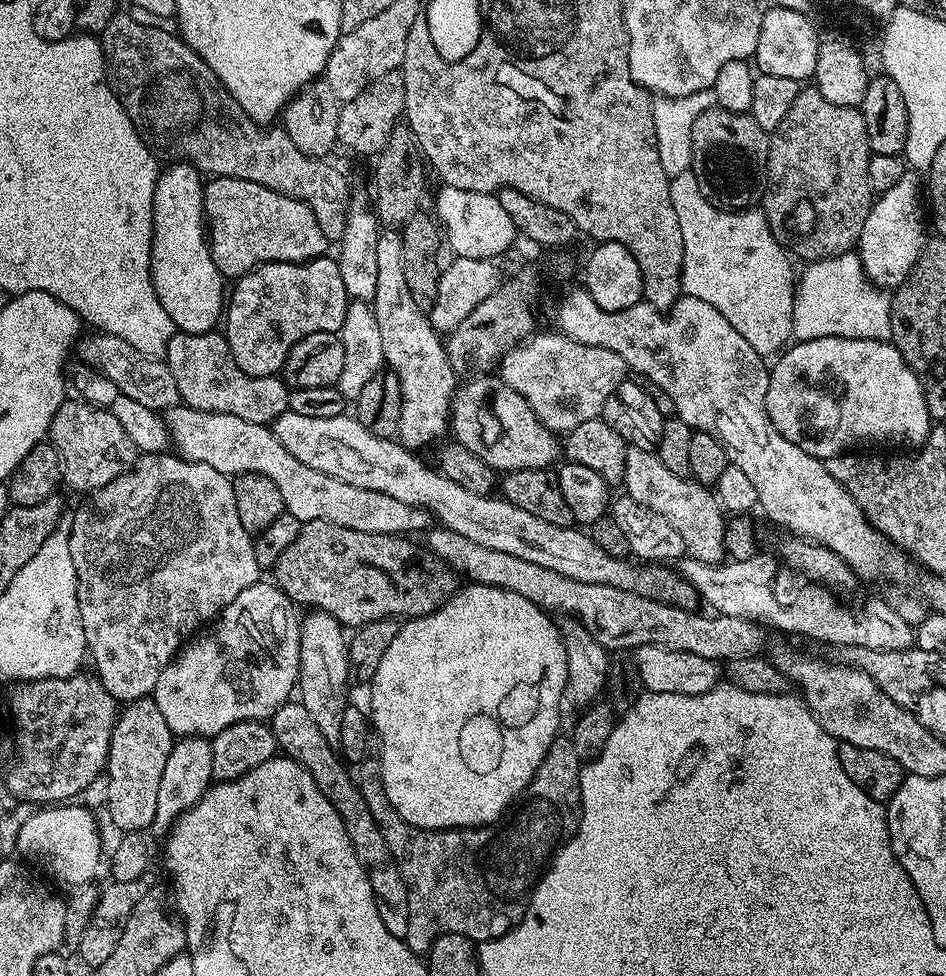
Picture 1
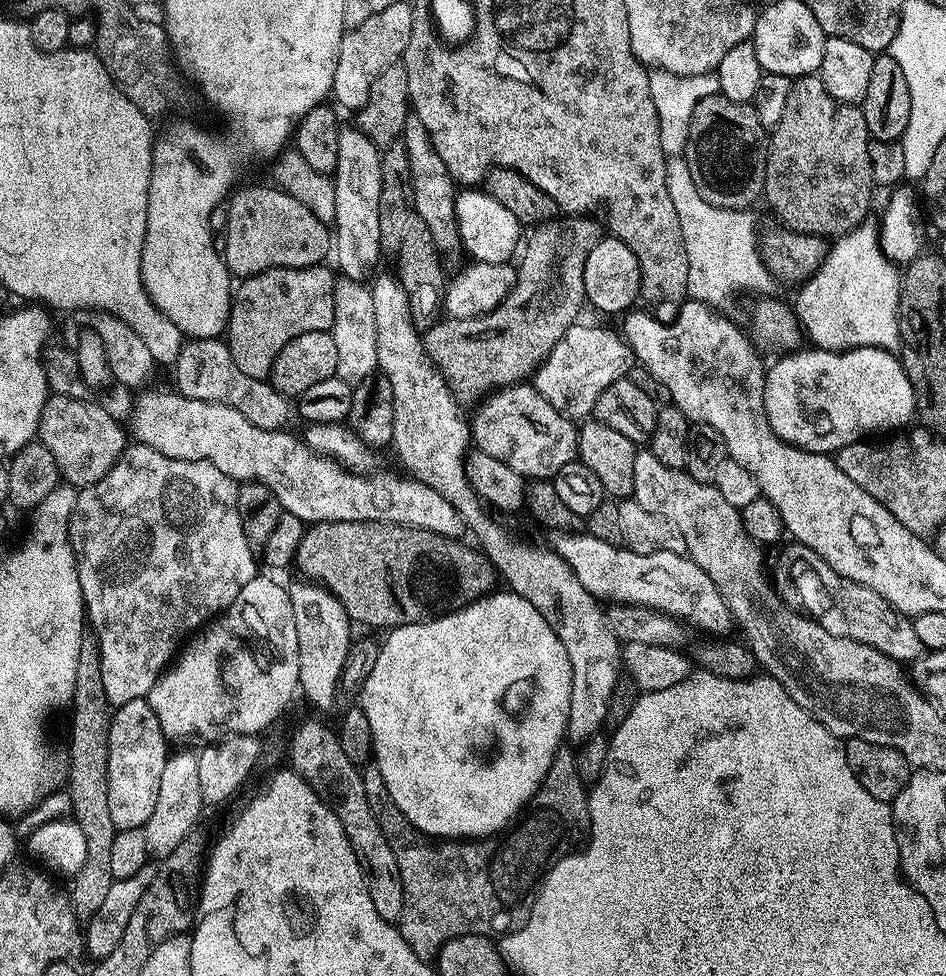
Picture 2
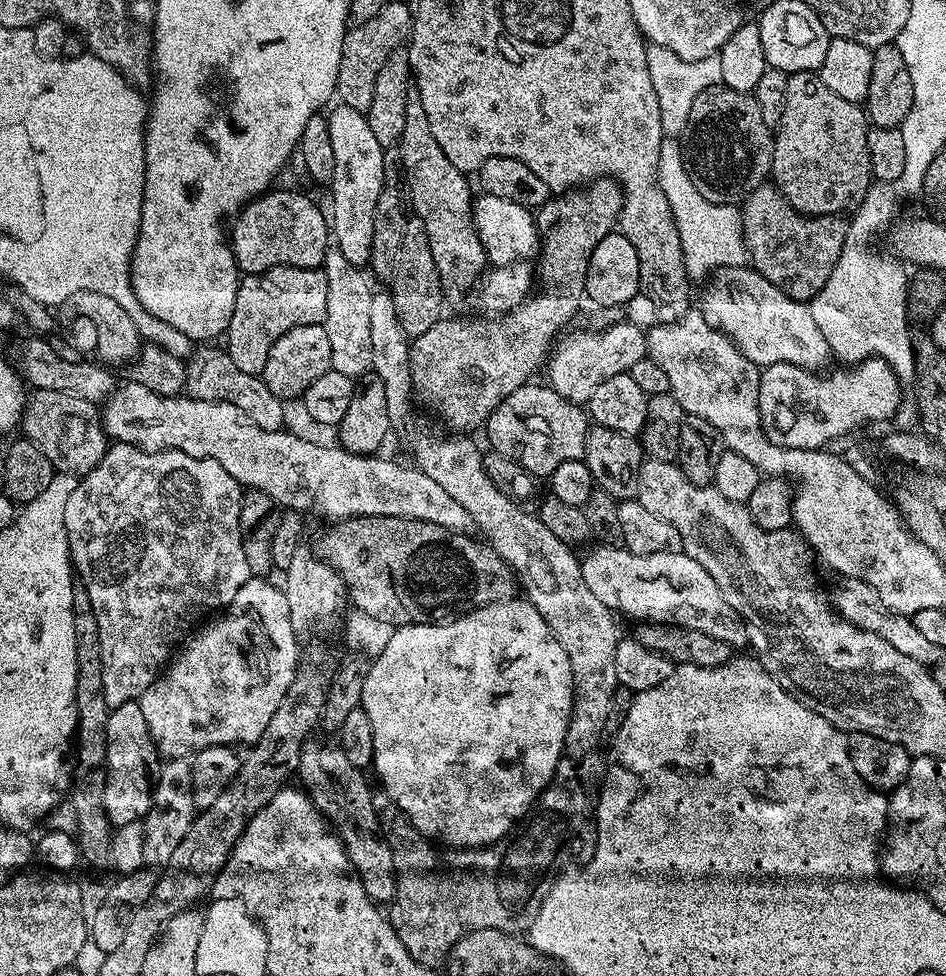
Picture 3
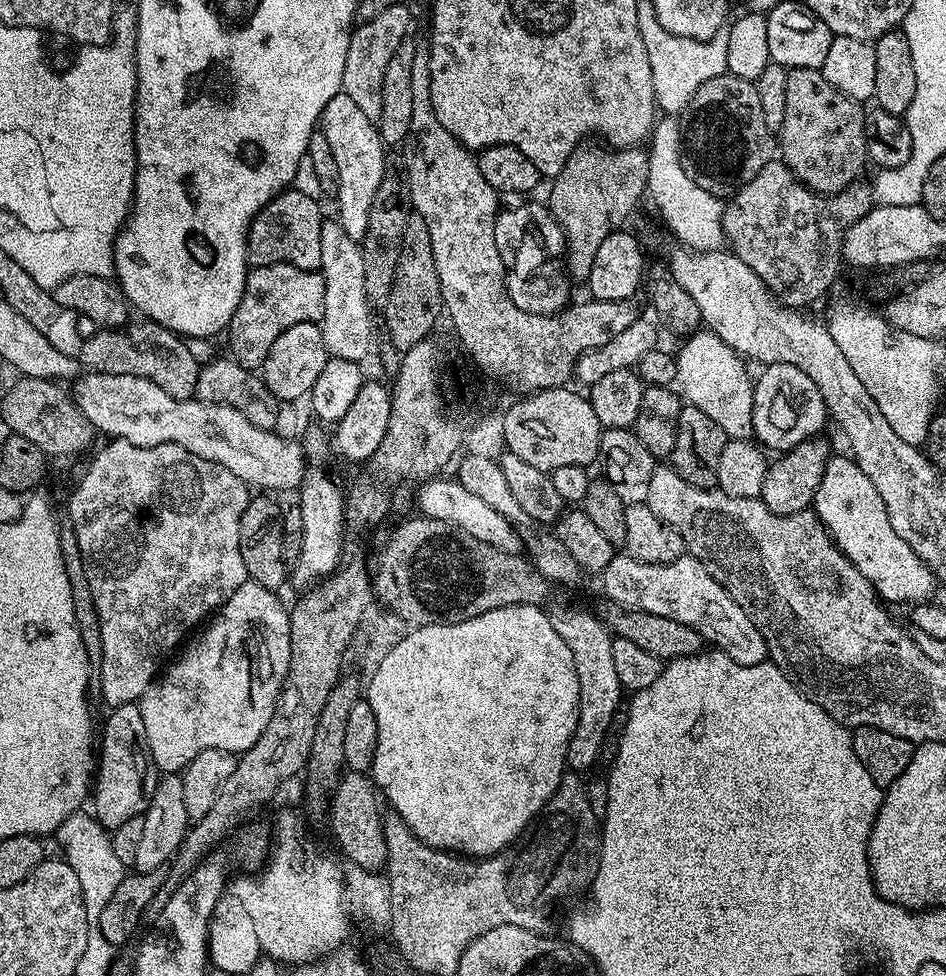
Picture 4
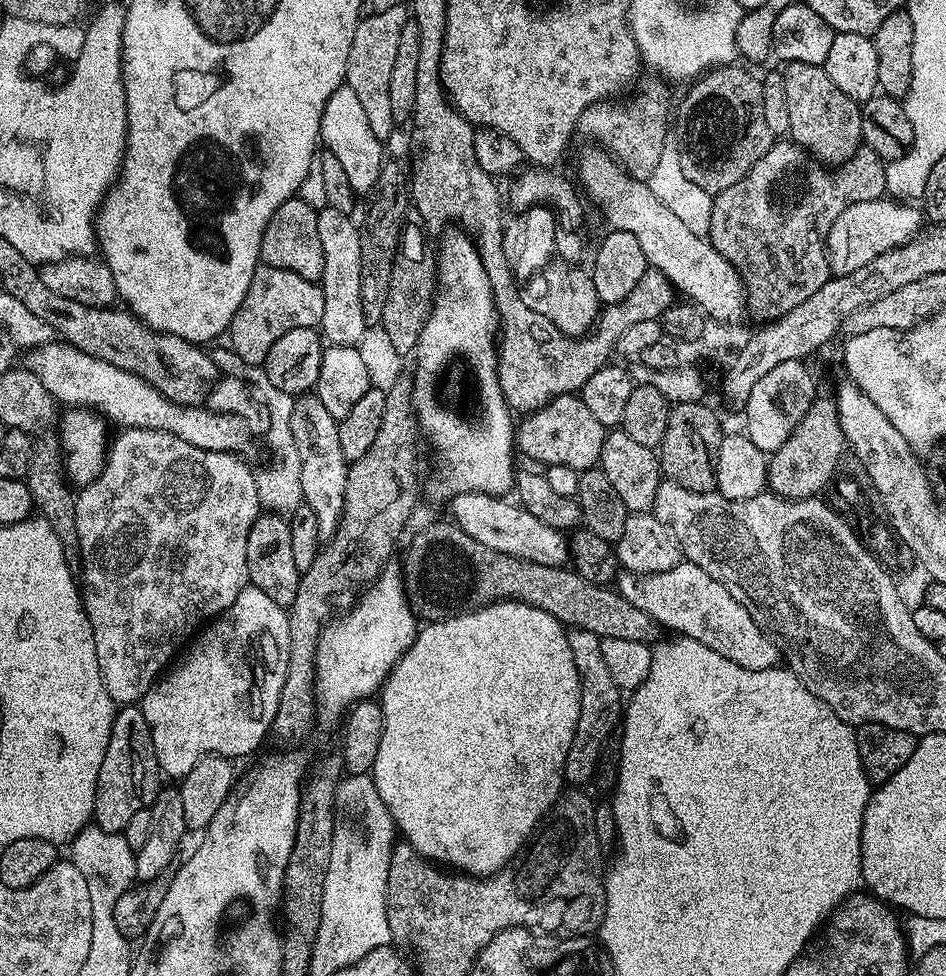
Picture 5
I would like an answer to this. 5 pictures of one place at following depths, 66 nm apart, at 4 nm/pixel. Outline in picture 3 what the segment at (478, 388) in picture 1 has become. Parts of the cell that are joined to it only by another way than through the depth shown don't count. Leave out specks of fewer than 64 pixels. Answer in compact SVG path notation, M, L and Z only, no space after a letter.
M536 383L523 384L499 404L490 414L486 433L491 451L515 460L537 478L548 478L562 462L584 459L590 417L581 405L562 398L550 386Z

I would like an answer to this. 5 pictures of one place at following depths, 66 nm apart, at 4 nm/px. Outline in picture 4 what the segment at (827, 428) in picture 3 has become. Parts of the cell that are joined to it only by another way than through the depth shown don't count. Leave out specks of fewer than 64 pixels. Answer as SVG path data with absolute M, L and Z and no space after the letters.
M769 364L763 371L755 377L752 389L752 431L765 449L773 448L774 453L781 454L815 437L824 420L826 424L829 419L828 408L818 386L798 366Z

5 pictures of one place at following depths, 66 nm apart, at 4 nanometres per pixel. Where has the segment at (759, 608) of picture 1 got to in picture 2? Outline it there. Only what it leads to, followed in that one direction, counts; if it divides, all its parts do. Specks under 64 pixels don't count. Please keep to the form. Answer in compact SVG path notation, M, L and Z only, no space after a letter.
M792 542L789 545L780 552L780 561L776 564L776 584L774 580L775 591L785 604L812 617L830 635L862 642L886 654L891 660L905 662L925 655L926 650L922 642L918 642L918 634L914 634L912 620L896 608L891 608L882 594L874 594L870 586L862 586L838 574L804 544Z

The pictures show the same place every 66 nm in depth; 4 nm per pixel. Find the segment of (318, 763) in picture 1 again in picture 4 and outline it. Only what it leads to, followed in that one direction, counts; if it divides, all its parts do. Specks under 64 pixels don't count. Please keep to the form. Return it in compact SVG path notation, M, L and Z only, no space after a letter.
M345 771L330 799L330 821L336 844L353 860L355 867L365 870L383 869L388 859L382 808L376 805L376 796L378 800L377 789L365 773Z

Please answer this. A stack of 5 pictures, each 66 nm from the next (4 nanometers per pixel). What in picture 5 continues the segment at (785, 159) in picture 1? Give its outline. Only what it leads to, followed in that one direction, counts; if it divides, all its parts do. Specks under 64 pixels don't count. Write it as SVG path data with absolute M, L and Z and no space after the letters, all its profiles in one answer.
M787 62L782 71L786 82L786 106L790 109L791 139L821 165L836 166L847 160L862 144L860 104L846 98L819 64Z

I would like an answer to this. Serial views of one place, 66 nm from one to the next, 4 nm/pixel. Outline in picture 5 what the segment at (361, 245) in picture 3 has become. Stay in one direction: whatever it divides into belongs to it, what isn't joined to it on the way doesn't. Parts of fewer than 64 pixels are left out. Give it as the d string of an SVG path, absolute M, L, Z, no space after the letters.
M346 82L340 85L334 94L326 102L322 110L322 122L320 123L320 140L329 153L342 162L342 170L346 170L346 178L350 182L353 192L357 194L371 193L372 187L378 182L381 164L385 163L385 145L376 137L374 130L370 130L370 121L366 119L366 113L358 94Z

